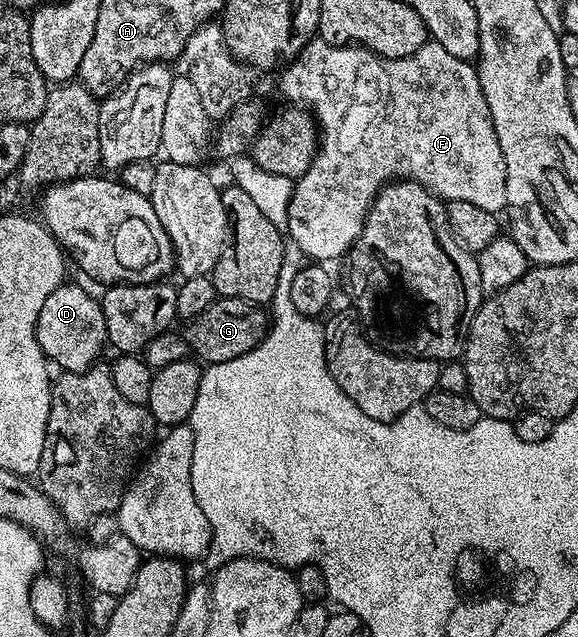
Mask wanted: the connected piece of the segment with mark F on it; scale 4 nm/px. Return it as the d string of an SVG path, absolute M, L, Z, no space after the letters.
M317 36L314 37L313 41L306 44L297 54L297 57L292 59L281 72L282 96L290 98L293 101L290 103L300 104L312 111L319 127L317 155L313 158L313 162L307 168L304 176L296 179L289 202L287 234L292 245L301 249L306 259L317 264L332 263L332 258L344 259L353 249L357 237L363 232L365 217L377 193L381 191L382 186L388 186L394 179L415 181L421 186L425 186L432 194L436 194L446 203L455 200L467 200L467 204L476 204L478 208L487 208L487 212L495 215L500 215L505 210L507 164L503 156L503 148L499 148L499 136L495 136L495 124L491 120L489 105L487 100L483 100L483 88L479 88L477 67L472 61L459 56L451 56L451 52L447 52L447 48L443 48L443 44L432 40L427 40L418 50L411 52L411 56L384 58L382 54L377 54L374 50L367 49L366 46L356 44L332 46Z

